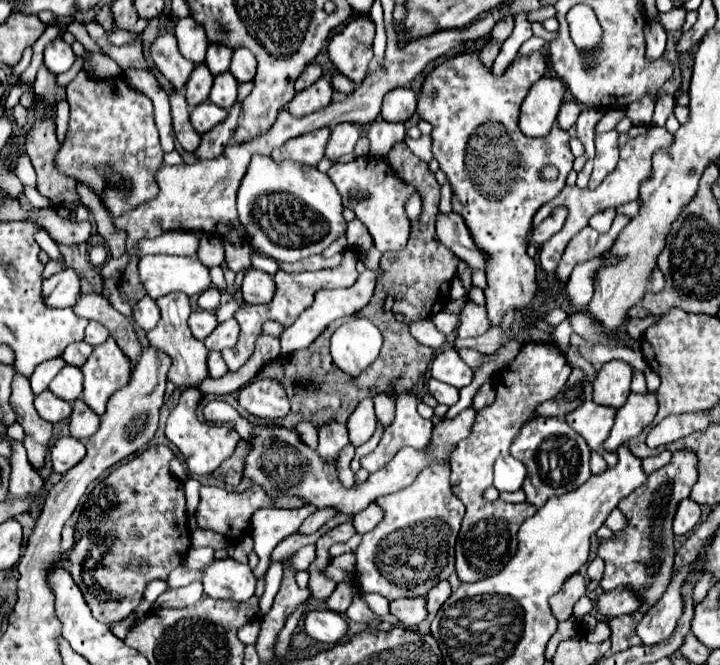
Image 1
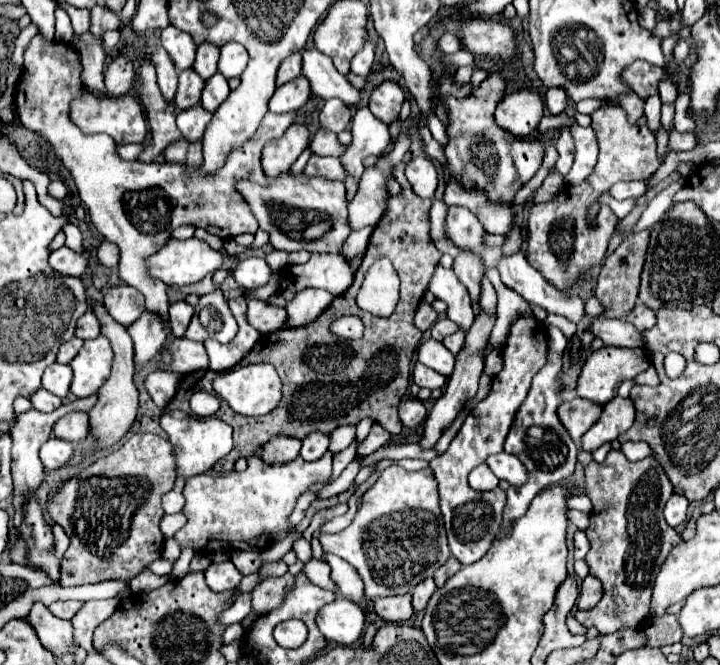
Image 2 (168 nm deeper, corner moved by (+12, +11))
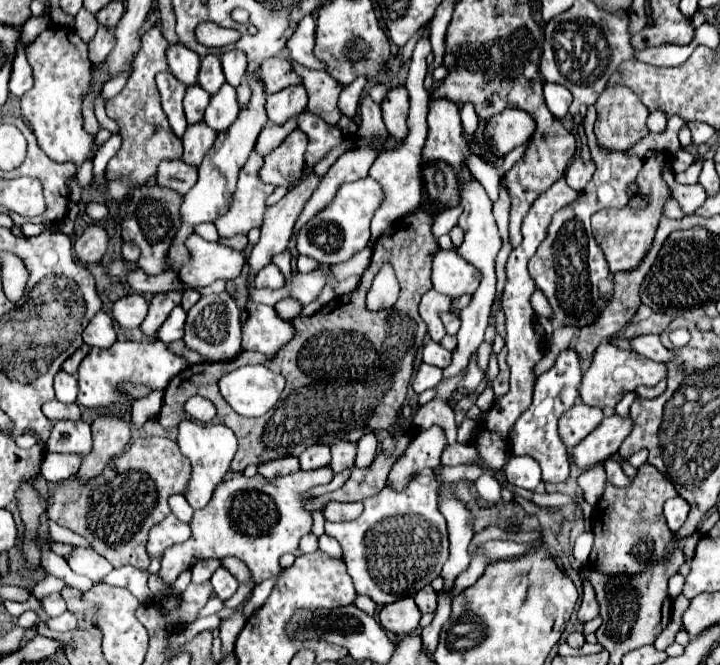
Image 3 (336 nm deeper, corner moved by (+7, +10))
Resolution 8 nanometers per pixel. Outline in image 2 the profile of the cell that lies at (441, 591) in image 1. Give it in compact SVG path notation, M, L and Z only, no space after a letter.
M428 578L428 580L422 580L422 582L412 590L412 604L414 604L414 610L424 610L424 608L426 608L426 604L428 604L428 600L430 600L434 588L436 588L434 580Z

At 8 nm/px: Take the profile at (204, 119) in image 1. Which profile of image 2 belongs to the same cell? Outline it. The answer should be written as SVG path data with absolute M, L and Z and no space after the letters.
M198 104L198 106L192 106L188 110L180 110L176 114L176 124L178 124L178 130L180 130L180 134L182 134L184 140L196 142L196 140L202 140L204 130L210 124L210 118L212 118L212 114L208 114Z

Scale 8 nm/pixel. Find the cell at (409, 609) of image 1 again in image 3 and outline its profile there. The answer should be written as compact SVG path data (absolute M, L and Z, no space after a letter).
M405 597L401 601L385 605L379 613L379 619L387 631L391 631L395 635L409 635L417 629L421 611L417 609L413 597Z

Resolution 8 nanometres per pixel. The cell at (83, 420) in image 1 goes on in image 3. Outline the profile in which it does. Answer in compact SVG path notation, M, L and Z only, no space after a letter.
M57 421L47 439L47 453L89 453L91 447L91 423L79 421Z

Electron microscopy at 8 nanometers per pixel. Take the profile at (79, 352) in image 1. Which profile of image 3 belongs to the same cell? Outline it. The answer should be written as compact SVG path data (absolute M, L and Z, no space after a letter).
M83 343L83 345L81 345L81 347L79 347L79 349L77 349L77 351L75 351L67 361L65 361L65 363L63 363L63 371L67 371L67 373L71 373L71 375L73 375L73 373L77 371L77 367L79 367L81 359L83 359L87 353L89 353L89 345L87 345L87 343Z

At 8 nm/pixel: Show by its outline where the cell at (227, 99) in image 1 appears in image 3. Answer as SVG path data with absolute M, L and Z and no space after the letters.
M225 83L217 95L211 97L209 107L205 109L205 123L215 131L225 131L237 117L239 103L235 99L235 89Z

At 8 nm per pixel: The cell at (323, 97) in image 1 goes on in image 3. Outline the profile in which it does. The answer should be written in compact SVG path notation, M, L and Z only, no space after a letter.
M295 85L295 87L287 87L277 91L275 95L267 97L267 117L277 123L283 125L287 119L303 113L307 107L307 91L303 85Z

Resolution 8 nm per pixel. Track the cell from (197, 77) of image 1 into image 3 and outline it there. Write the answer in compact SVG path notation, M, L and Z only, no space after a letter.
M191 85L187 87L185 91L185 101L183 101L183 107L185 107L185 115L187 115L187 123L197 123L203 119L203 113L205 113L205 107L209 105L209 93L199 85Z

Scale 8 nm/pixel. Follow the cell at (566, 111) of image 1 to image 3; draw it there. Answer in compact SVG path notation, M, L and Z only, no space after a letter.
M545 83L545 101L547 101L547 107L549 111L561 119L567 115L569 111L569 105L571 105L571 93L561 87L561 85L553 85L553 83Z

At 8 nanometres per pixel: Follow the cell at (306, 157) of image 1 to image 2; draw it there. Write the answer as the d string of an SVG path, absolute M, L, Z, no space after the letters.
M292 124L284 136L268 142L262 152L262 170L266 176L274 178L286 174L296 158L308 148L310 132L306 124Z

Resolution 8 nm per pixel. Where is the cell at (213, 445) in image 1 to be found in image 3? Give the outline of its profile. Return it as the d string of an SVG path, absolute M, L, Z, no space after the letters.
M183 419L179 423L177 443L181 453L191 461L191 467L193 467L191 481L187 483L187 489L185 489L185 499L193 509L203 509L209 503L213 489L223 481L225 473L229 471L229 463L237 451L237 437L225 425L201 425L191 419Z

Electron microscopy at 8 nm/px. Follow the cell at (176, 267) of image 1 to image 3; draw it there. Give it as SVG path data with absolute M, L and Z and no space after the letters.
M189 235L185 241L189 263L179 271L179 279L191 287L207 287L215 279L235 279L245 265L239 251L221 243L209 243L199 235Z

